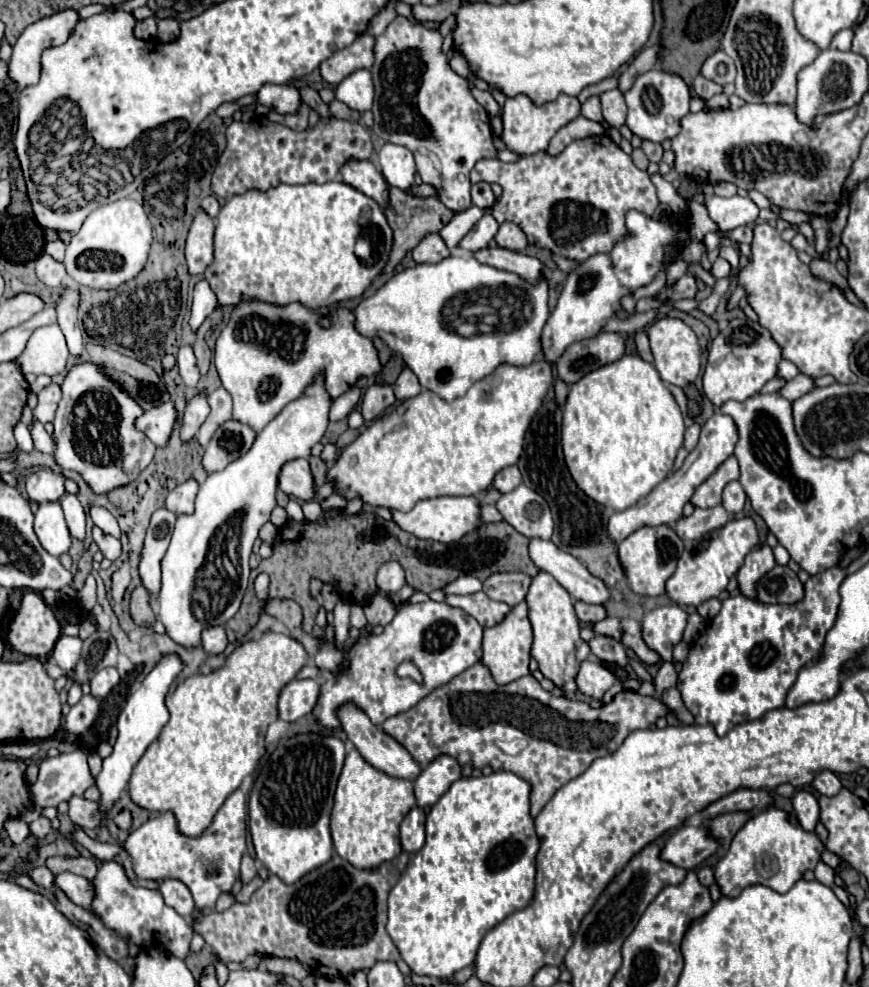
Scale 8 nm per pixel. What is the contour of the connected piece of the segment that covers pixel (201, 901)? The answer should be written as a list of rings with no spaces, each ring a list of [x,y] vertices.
[[[240,791],[232,793],[224,801],[224,805],[218,809],[212,825],[196,839],[194,837],[184,837],[178,831],[176,819],[174,819],[172,813],[162,813],[162,815],[150,819],[150,821],[146,821],[138,829],[134,829],[128,835],[128,839],[124,841],[122,847],[124,847],[124,853],[132,859],[134,873],[136,873],[138,879],[152,879],[152,881],[178,879],[190,889],[198,909],[214,909],[218,895],[232,889],[236,877],[240,875],[240,859],[246,853],[246,803],[244,803],[244,795]]]

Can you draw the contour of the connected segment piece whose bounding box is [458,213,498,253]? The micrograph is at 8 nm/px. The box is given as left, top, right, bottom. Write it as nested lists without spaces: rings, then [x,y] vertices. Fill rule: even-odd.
[[[486,213],[486,215],[468,231],[468,235],[458,243],[458,247],[466,249],[468,253],[482,251],[482,249],[486,249],[486,247],[490,245],[490,241],[494,239],[496,231],[498,231],[496,219],[494,219],[490,213]]]

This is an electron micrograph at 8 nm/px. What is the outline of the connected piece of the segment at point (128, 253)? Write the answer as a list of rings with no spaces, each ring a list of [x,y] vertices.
[[[130,197],[118,199],[114,203],[98,207],[86,217],[84,225],[66,247],[64,267],[66,273],[80,285],[94,289],[112,289],[140,273],[146,263],[150,243],[152,225],[144,207]]]

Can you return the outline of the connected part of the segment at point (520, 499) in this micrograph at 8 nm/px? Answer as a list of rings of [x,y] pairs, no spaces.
[[[524,483],[518,485],[514,491],[504,493],[496,507],[502,513],[504,521],[508,521],[518,533],[540,539],[552,537],[554,523],[550,517],[548,503]]]

